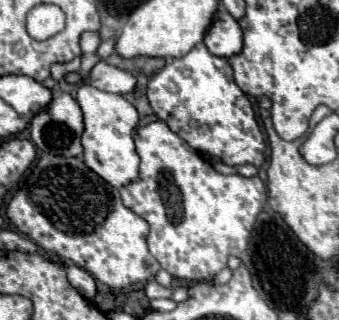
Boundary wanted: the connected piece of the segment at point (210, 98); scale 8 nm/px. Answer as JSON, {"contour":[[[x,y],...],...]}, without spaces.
{"contour":[[[194,47],[188,55],[180,59],[168,61],[160,71],[152,75],[148,81],[148,101],[154,113],[174,131],[178,133],[192,149],[196,149],[202,155],[218,157],[226,165],[244,165],[250,163],[254,167],[260,167],[264,163],[264,151],[266,151],[266,137],[262,135],[256,115],[252,109],[250,99],[238,89],[234,77],[232,77],[232,67],[228,59],[212,55],[206,47]]]}

